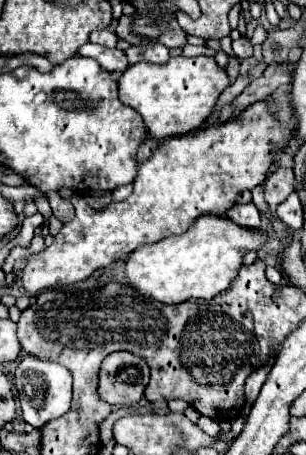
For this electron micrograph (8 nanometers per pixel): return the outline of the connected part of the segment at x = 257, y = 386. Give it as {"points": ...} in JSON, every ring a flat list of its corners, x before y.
{"points":[[267,364,267,368,259,368,259,372,253,372,253,374,247,378,247,382,245,382,245,398,247,398,249,404,253,404,253,402,257,400,259,390,261,390,265,378,267,378,269,368,271,368,271,364]]}

